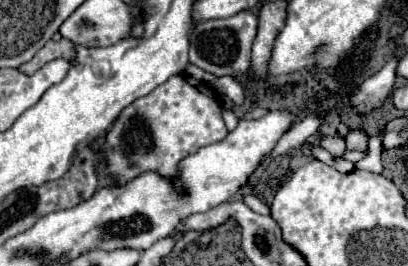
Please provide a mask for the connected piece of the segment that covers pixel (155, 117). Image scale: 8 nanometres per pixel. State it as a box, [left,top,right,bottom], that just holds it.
[103,74,227,184]

